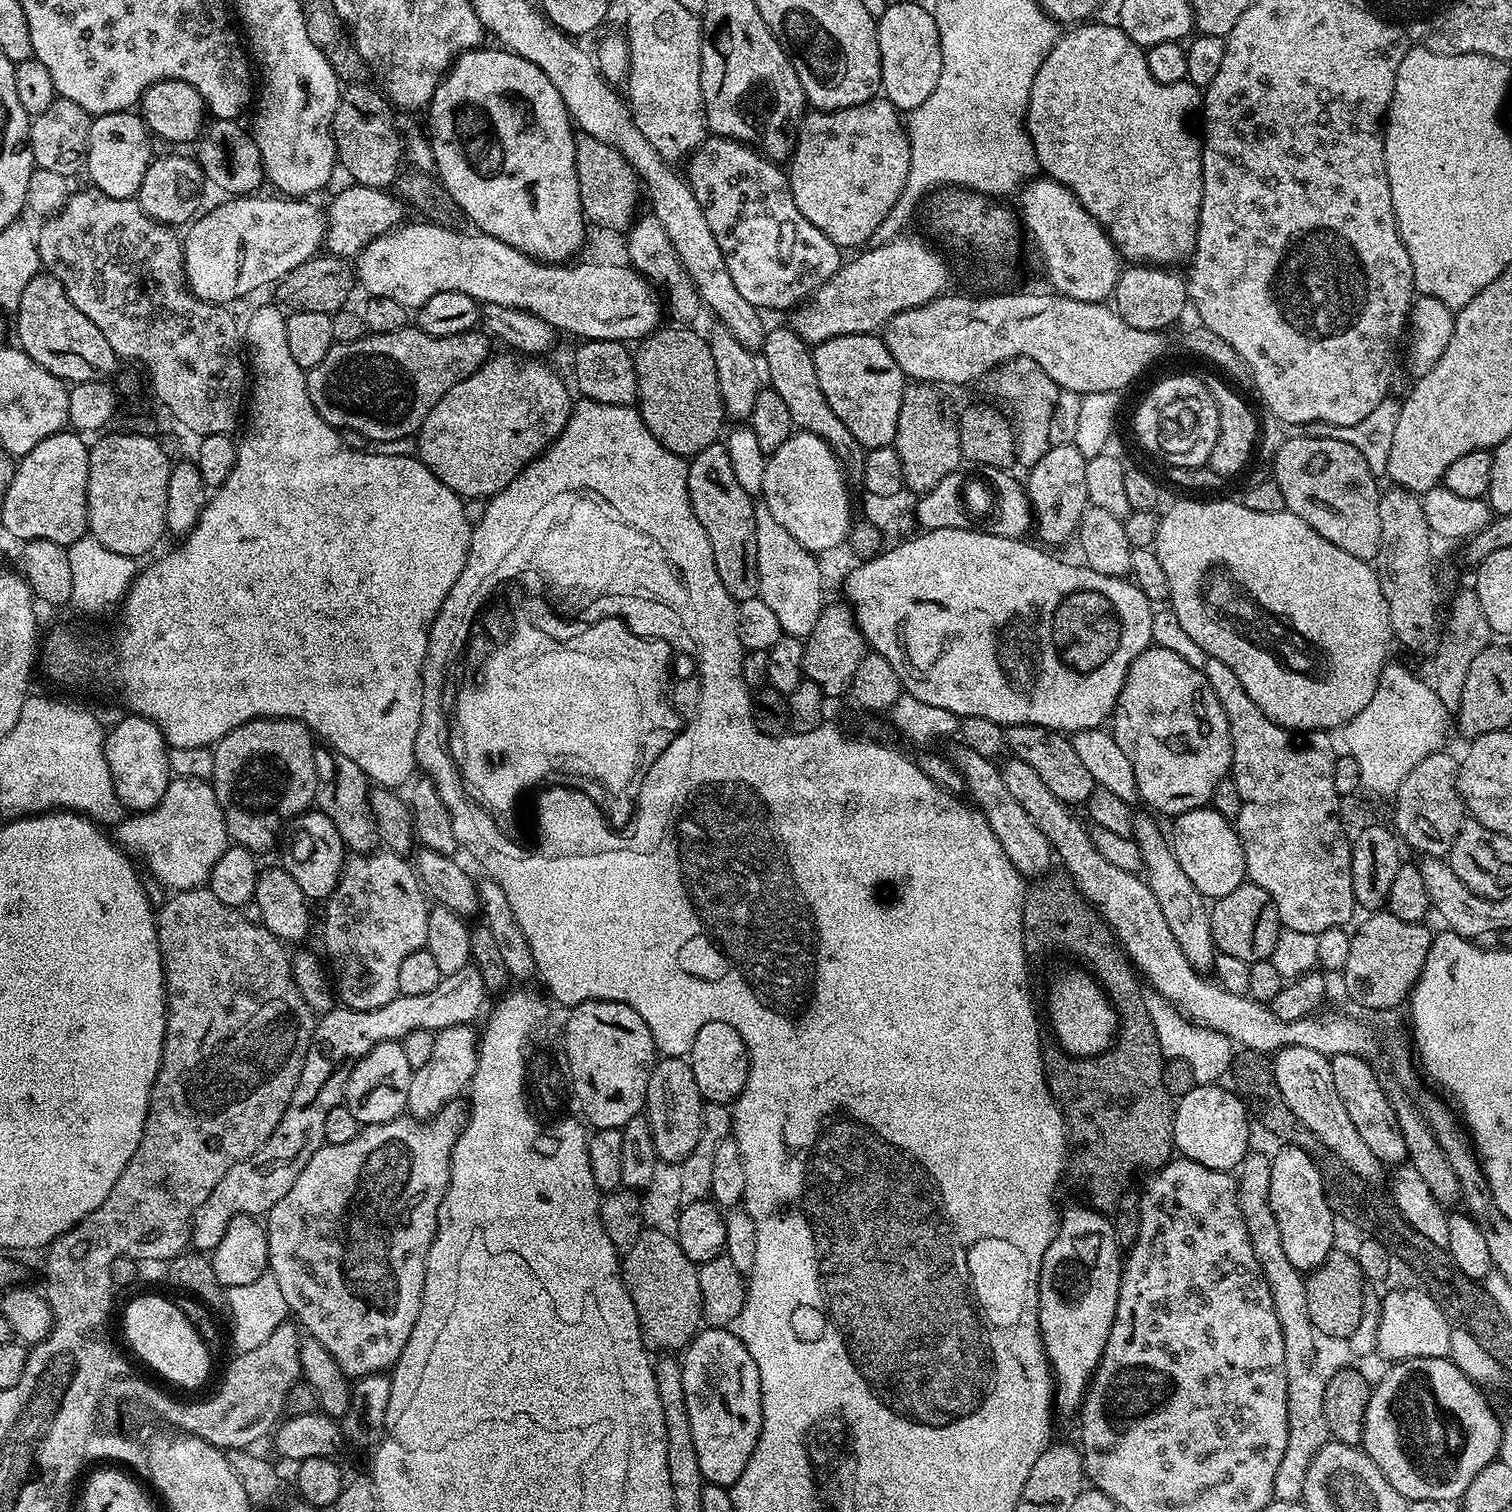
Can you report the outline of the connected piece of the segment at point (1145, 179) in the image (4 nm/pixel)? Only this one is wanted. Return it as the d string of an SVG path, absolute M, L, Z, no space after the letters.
M1084 22L1079 26L1073 27L1071 30L1059 37L1056 41L1056 45L1050 50L1050 54L1046 54L1046 58L1042 62L1042 66L1038 66L1038 74L1034 74L1034 86L1030 90L1030 98L1028 99L1028 115L1026 117L1026 127L1028 130L1028 136L1032 140L1034 146L1034 154L1038 158L1040 163L1040 172L1043 173L1047 179L1056 180L1062 186L1069 188L1072 193L1078 198L1078 202L1084 209L1091 214L1104 227L1104 231L1108 233L1108 236L1112 240L1112 243L1116 245L1121 257L1125 261L1131 262L1133 265L1146 264L1149 266L1176 266L1179 260L1187 261L1192 255L1192 251L1196 248L1196 235L1198 234L1198 222L1200 221L1200 207L1202 206L1202 154L1200 153L1202 147L1202 136L1198 131L1198 120L1192 115L1197 115L1198 109L1202 104L1202 92L1201 89L1194 87L1188 79L1182 82L1158 82L1158 78L1154 78L1154 74L1150 74L1150 66L1146 66L1146 58L1144 57L1145 49L1140 45L1134 43L1128 35L1121 30L1115 23L1112 24L1092 24L1096 22Z

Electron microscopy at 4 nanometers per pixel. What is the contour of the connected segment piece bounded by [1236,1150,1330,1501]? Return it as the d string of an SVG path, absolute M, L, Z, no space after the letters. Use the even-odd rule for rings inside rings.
M1249 1151L1238 1169L1236 1193L1246 1222L1246 1230L1250 1234L1250 1246L1254 1246L1254 1254L1264 1271L1266 1282L1274 1298L1274 1312L1278 1314L1278 1322L1282 1326L1282 1346L1286 1346L1286 1414L1288 1415L1288 1437L1286 1451L1282 1454L1282 1463L1278 1465L1278 1474L1274 1474L1274 1497L1277 1500L1299 1501L1304 1495L1306 1486L1306 1470L1310 1470L1310 1462L1322 1446L1329 1443L1326 1426L1326 1372L1320 1369L1320 1348L1316 1345L1318 1333L1314 1322L1310 1322L1310 1309L1306 1307L1305 1277L1286 1258L1286 1250L1282 1250L1282 1234L1278 1231L1278 1218L1274 1218L1274 1210L1270 1206L1270 1166L1269 1153Z

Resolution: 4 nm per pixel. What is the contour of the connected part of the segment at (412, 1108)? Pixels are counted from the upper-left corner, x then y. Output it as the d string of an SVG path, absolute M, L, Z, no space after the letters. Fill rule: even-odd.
M459 1024L458 1026L450 1026L443 1028L442 1031L436 1033L434 1038L434 1050L430 1054L430 1058L426 1061L426 1066L415 1069L410 1078L410 1094L408 1095L407 1115L417 1118L427 1118L438 1115L446 1105L457 1099L461 1095L460 1091L467 1089L472 1082L472 1076L476 1073L478 1066L478 1032L472 1024Z

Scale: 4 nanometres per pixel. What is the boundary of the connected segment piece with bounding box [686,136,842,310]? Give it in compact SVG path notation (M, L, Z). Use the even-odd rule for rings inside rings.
M712 136L689 155L686 167L688 185L708 214L710 230L714 230L714 238L718 238L730 278L734 278L734 286L738 286L738 294L742 294L746 302L761 310L795 309L839 270L842 263L841 249L830 242L830 238L826 238L826 234L822 234L814 222L806 219L798 206L794 206L794 194L788 185L787 171L777 161L768 159L747 144L727 140L724 136Z

